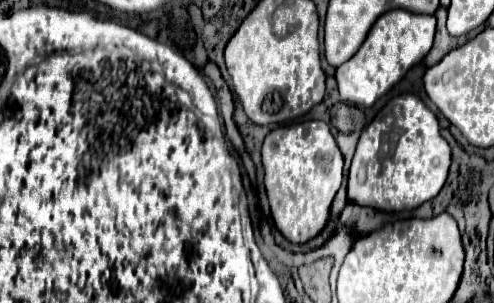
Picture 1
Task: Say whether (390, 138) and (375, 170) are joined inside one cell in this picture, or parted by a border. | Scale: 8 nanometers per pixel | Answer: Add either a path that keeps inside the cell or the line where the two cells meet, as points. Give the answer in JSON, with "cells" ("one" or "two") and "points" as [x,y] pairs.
{"cells":"one","points":[[383,154]]}

